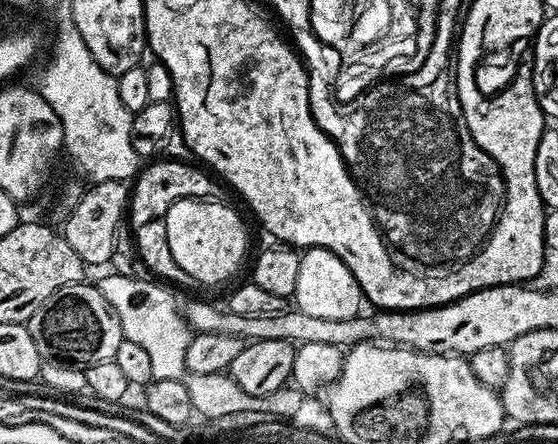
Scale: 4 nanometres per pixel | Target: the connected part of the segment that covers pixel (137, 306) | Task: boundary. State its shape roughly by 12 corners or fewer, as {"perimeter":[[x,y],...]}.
{"perimeter":[[151,278],[97,280],[154,379],[182,381],[193,329]]}

